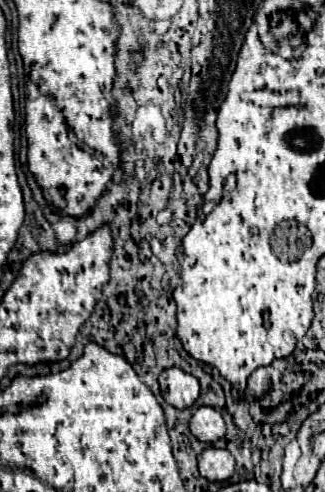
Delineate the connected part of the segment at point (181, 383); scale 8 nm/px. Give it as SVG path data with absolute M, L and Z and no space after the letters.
M167 368L159 376L161 396L177 410L193 406L199 396L199 382L195 376L185 374L181 368Z

